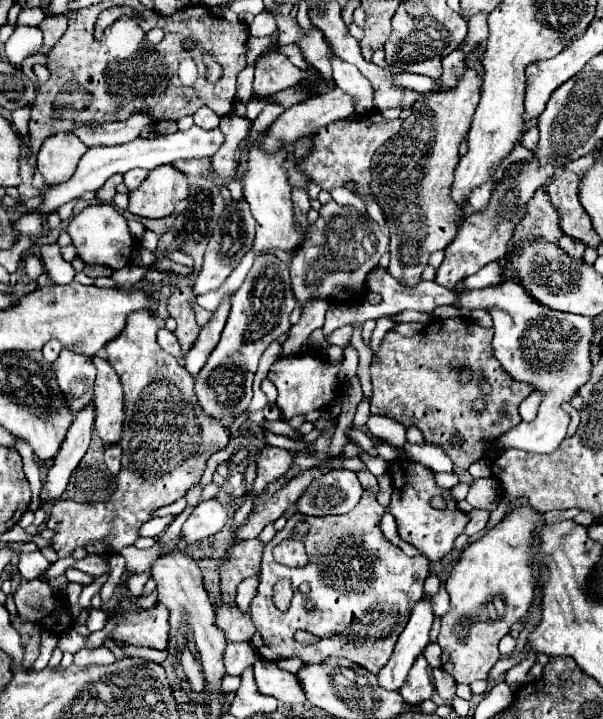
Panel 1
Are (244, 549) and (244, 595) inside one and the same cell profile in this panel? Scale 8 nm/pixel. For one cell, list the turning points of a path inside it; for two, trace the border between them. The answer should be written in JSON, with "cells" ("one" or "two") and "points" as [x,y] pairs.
{"cells":"two","points":[[234,603],[236,598],[236,591],[239,587],[239,584],[243,580],[246,580],[247,578],[255,576],[259,577]]}

